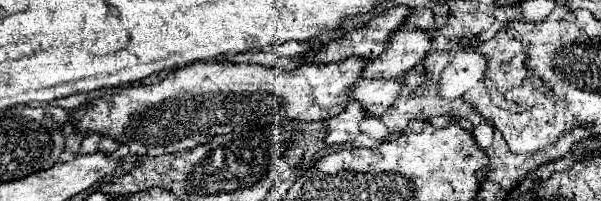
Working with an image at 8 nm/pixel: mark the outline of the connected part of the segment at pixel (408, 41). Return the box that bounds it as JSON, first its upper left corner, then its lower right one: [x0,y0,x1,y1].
[364,28,432,78]

